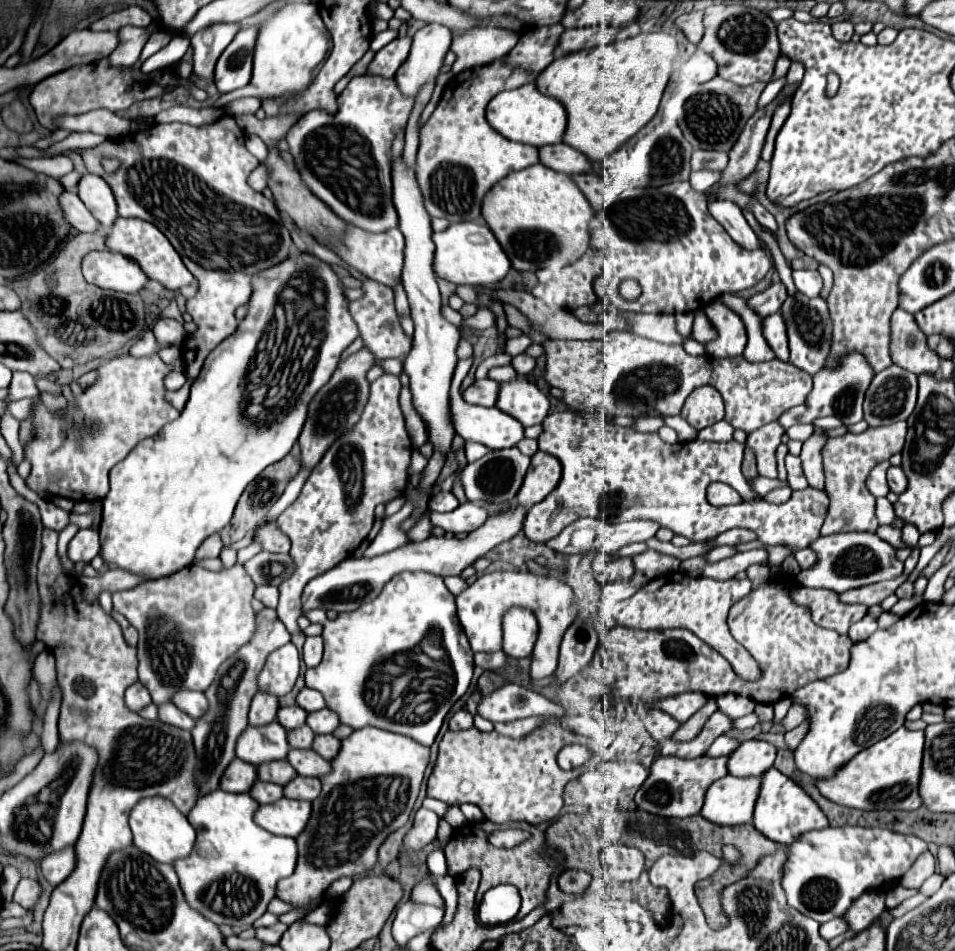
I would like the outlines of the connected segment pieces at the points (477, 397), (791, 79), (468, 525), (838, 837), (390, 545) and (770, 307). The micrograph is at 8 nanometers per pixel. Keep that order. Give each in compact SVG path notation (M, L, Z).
M484 378L484 380L476 380L472 386L468 386L462 392L462 398L468 404L478 404L478 406L494 406L496 398L498 398L498 382Z
M794 62L790 66L790 70L788 70L788 74L786 74L786 84L784 86L788 86L788 84L800 84L802 76L804 76L804 66L798 64L798 62Z
M466 502L446 514L432 512L432 524L440 526L452 534L464 534L464 532L468 534L468 532L480 528L488 520L488 516L490 514L486 514L486 510L482 510L482 506L478 506L476 502Z
M822 828L810 830L786 846L786 866L782 866L782 888L788 904L798 912L828 922L842 916L848 906L866 890L880 890L886 882L894 882L916 862L928 844L916 836L898 834L886 828Z
M406 500L406 504L402 506L402 510L398 514L394 514L394 516L384 520L384 526L382 526L380 534L370 542L370 546L366 548L364 556L366 558L374 558L374 556L380 556L380 554L386 554L386 552L392 552L392 550L404 546L408 542L408 536L406 536L406 532L402 532L398 528L398 524L402 520L406 520L412 512L414 512L414 508L410 508L408 500Z
M774 282L764 292L758 292L752 298L748 298L748 306L758 316L766 318L766 316L770 316L770 314L774 314L774 312L780 310L780 306L786 300L786 296L788 296L788 292L786 292L784 284L782 282Z

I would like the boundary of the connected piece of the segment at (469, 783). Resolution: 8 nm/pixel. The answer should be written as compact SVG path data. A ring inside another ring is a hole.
M458 710L450 718L450 730L440 740L436 766L428 778L428 796L446 804L476 804L482 808L484 816L496 824L510 820L540 824L552 820L564 806L564 786L598 764L594 756L590 758L590 764L582 766L578 772L564 772L556 762L558 752L568 744L582 744L588 748L592 744L588 738L572 734L554 722L544 724L522 740L512 740L496 732L486 734L472 728L472 718L474 716L468 710Z

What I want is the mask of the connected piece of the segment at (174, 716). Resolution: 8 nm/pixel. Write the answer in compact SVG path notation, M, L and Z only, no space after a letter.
M166 702L162 706L158 706L158 718L164 722L164 724L170 724L170 726L178 726L178 728L184 728L184 730L192 730L194 728L194 718L190 718L188 714L184 714L180 708L176 708L172 702Z

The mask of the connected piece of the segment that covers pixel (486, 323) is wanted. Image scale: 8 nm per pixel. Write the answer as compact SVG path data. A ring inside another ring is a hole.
M482 308L474 316L462 320L462 328L470 328L470 330L486 330L490 326L496 326L496 316L488 308Z

